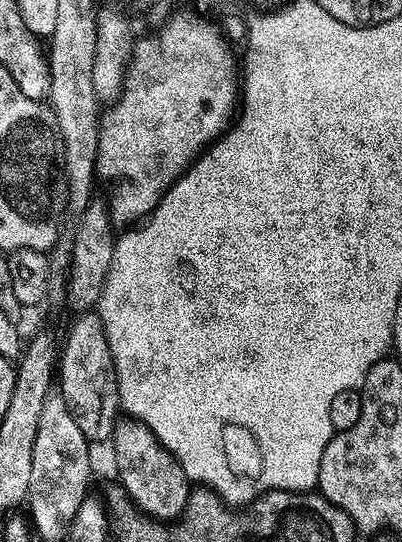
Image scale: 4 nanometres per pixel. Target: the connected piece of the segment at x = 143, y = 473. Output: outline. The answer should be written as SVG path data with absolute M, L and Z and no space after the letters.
M129 417L119 418L114 424L114 434L112 444L114 443L114 463L118 466L118 479L122 482L121 490L125 492L131 503L138 508L144 515L149 515L155 520L162 519L177 520L182 512L186 510L186 502L192 490L191 480L187 479L184 469L178 464L172 453L160 445L155 436L135 419Z

